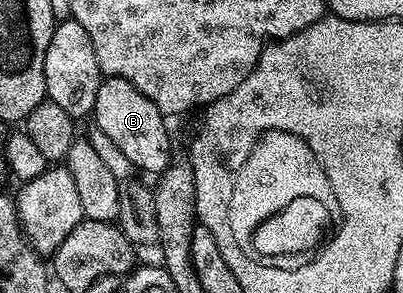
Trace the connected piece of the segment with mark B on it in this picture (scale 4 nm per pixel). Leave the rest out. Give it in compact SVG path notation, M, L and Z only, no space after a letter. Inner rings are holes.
M104 76L97 91L93 114L94 128L102 130L124 153L136 170L158 175L172 164L171 137L167 134L165 115L148 97L121 77ZM95 121L95 122L94 122Z

